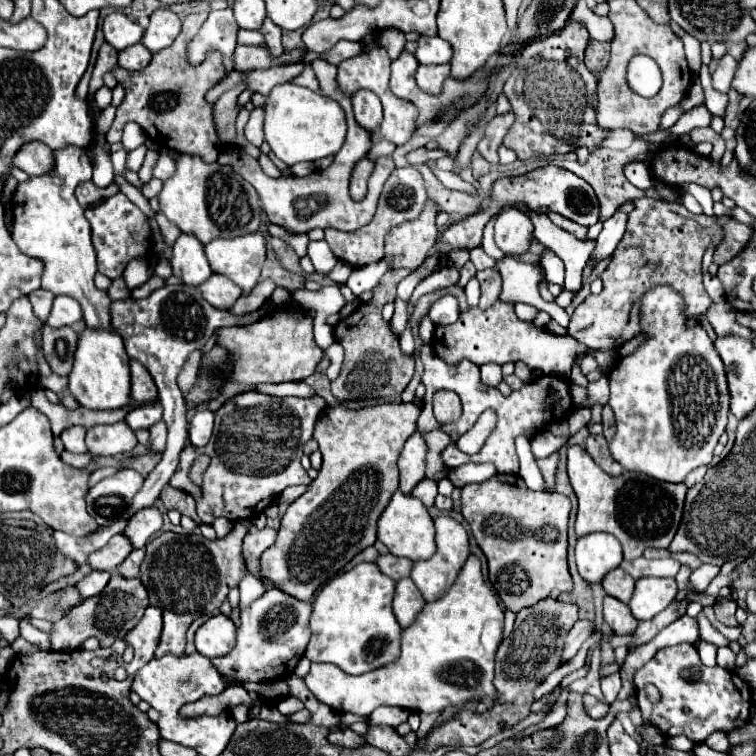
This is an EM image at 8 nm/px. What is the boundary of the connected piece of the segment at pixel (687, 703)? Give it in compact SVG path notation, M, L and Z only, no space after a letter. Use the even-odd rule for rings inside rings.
M681 643L657 651L657 655L649 663L635 671L633 681L645 721L659 727L661 733L667 737L687 735L693 743L703 743L715 731L729 733L749 721L753 705L749 691L751 687L747 687L747 683L743 683L743 679L739 679L733 671L721 667L703 665L701 673L701 661L695 645L691 643ZM647 683L653 683L661 691L661 703L657 707L651 707L651 701L645 697Z

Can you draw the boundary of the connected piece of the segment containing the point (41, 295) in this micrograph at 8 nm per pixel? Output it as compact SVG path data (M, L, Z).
M37 289L35 293L29 295L29 299L31 299L31 303L33 303L33 311L35 311L35 315L39 317L39 321L45 323L45 321L47 321L47 315L49 315L49 309L51 309L51 305L53 305L55 295L51 295L49 291Z

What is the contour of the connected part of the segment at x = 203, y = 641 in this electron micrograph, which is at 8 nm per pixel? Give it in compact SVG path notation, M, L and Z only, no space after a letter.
M215 615L195 633L195 647L201 655L215 659L223 657L235 645L235 623L225 615Z

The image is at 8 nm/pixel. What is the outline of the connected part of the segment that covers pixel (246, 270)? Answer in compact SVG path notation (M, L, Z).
M257 231L239 239L213 239L205 245L205 253L215 273L229 277L243 293L249 293L259 281L267 247L265 237Z

